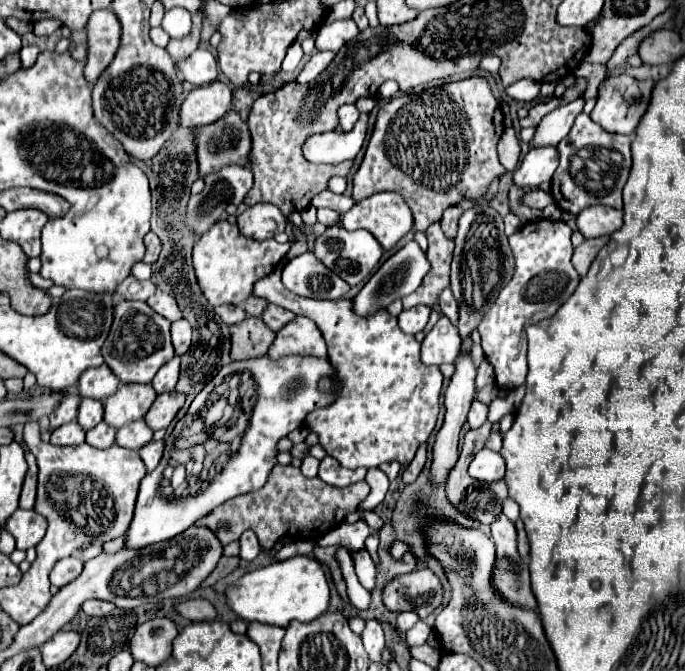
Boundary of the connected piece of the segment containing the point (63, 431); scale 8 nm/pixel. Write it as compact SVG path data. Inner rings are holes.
M77 421L65 423L63 427L53 431L51 443L53 445L81 445L85 443L85 431L79 427Z

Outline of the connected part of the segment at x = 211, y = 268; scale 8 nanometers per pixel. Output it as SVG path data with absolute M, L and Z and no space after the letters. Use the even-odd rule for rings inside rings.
M217 221L207 233L203 233L197 239L193 247L193 267L199 279L199 287L203 289L209 303L215 307L225 303L243 303L251 295L253 283L269 275L290 248L291 242L277 243L275 239L265 239L265 241L247 239L239 233L237 225L231 225L227 221Z

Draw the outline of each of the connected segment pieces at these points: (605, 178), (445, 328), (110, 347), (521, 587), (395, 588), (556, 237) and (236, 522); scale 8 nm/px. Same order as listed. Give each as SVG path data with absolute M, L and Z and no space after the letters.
M577 115L569 135L557 145L559 167L551 179L553 201L563 211L569 211L573 215L591 205L609 205L615 209L623 209L621 189L631 169L629 143L631 137L607 133L597 123L593 123L589 115Z
M443 315L421 343L421 361L425 365L453 363L459 347L461 347L461 339L457 327Z
M119 301L115 305L115 321L109 339L103 345L105 363L123 383L151 383L159 367L175 355L169 325L171 323L155 315L145 301Z
M499 515L491 525L491 539L495 543L495 571L491 573L495 593L515 603L515 607L521 605L523 609L535 609L539 613L529 581L529 567L523 565L517 553L515 525L505 515Z
M417 569L393 579L383 591L383 601L389 611L415 611L427 619L443 601L443 585L433 571Z
M541 219L537 223L523 225L509 237L509 245L515 255L515 275L509 285L499 293L495 305L483 315L479 323L481 345L487 361L495 369L495 381L499 389L517 389L527 377L527 337L525 327L537 313L553 315L579 285L579 275L571 265L573 245L571 227L563 221Z
M277 465L265 487L259 491L239 495L231 501L225 501L217 509L213 509L205 519L197 521L197 525L205 525L211 531L217 533L219 541L223 545L237 541L243 531L251 529L259 537L259 543L265 551L273 549L279 537L293 537L293 539L307 539L327 533L331 527L337 527L345 521L345 517L353 511L357 511L359 503L369 495L369 485L365 481L359 481L349 487L333 487L321 481L319 477L307 479L297 467L283 467Z

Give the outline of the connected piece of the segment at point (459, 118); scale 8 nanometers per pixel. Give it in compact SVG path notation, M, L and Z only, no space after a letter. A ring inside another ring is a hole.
M483 77L395 97L379 109L367 153L353 177L353 199L361 201L373 193L395 191L409 203L415 229L427 231L449 205L459 203L465 195L481 197L491 179L505 173L497 159L497 141L503 129L499 101ZM463 117L469 125L465 133ZM463 139L467 161L463 161Z

